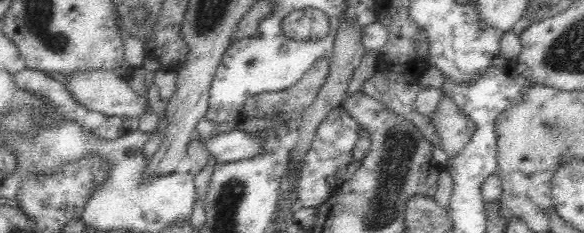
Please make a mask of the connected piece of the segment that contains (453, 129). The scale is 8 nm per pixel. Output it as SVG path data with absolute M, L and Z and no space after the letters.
M449 96L440 99L432 122L440 138L439 146L448 158L456 158L469 143L475 132L475 124L451 102Z

